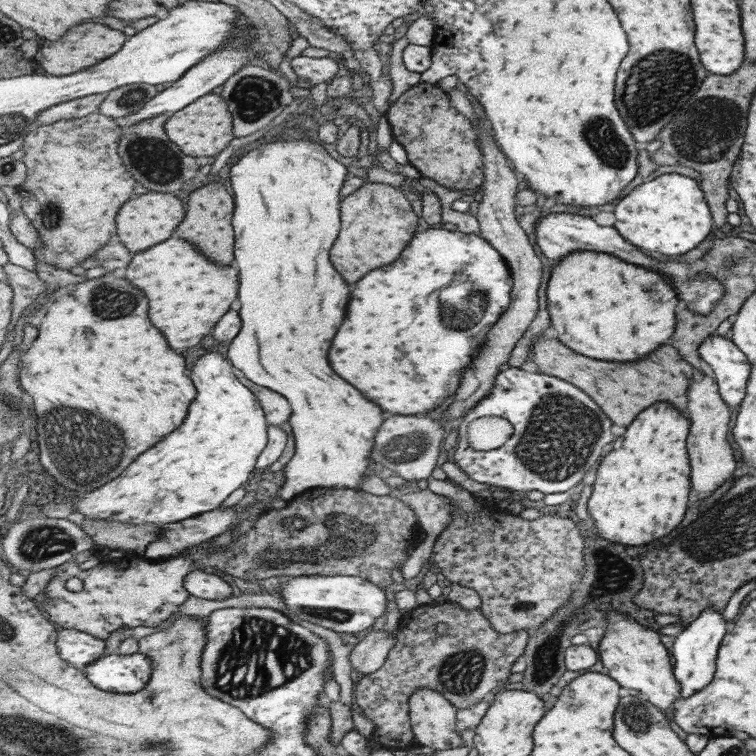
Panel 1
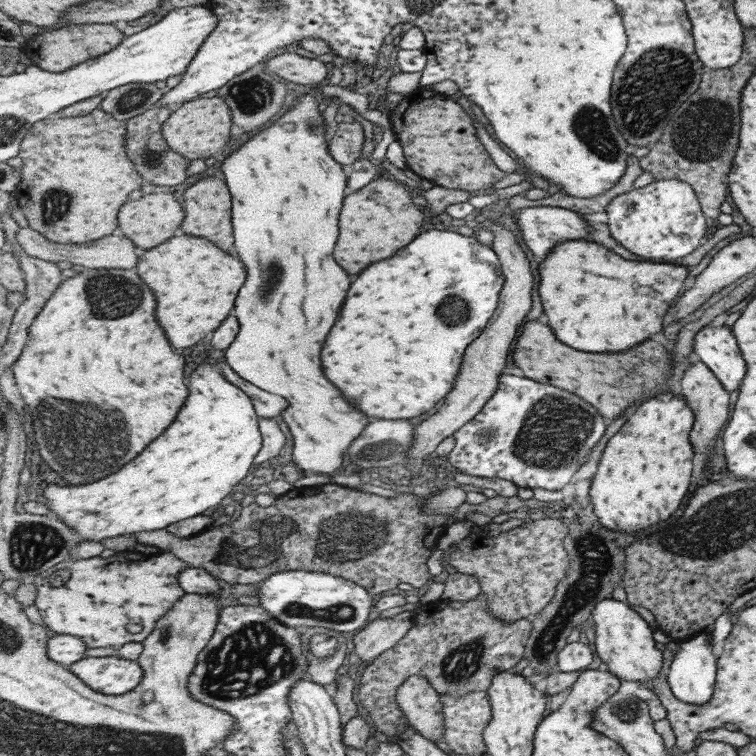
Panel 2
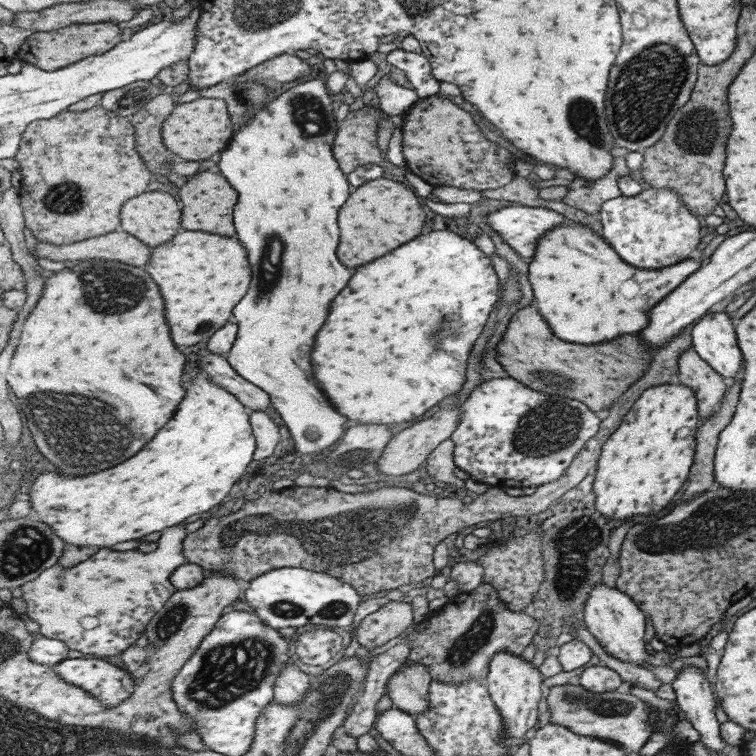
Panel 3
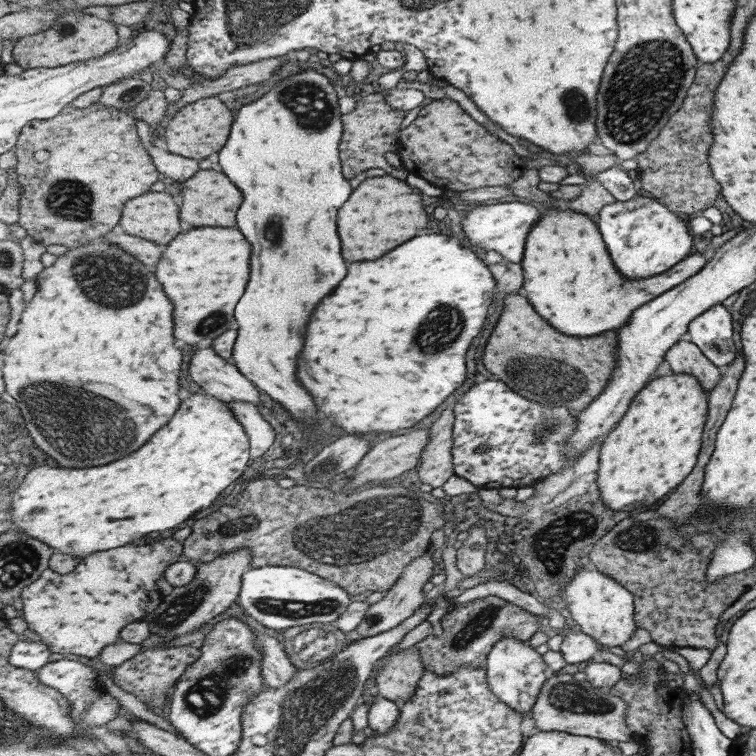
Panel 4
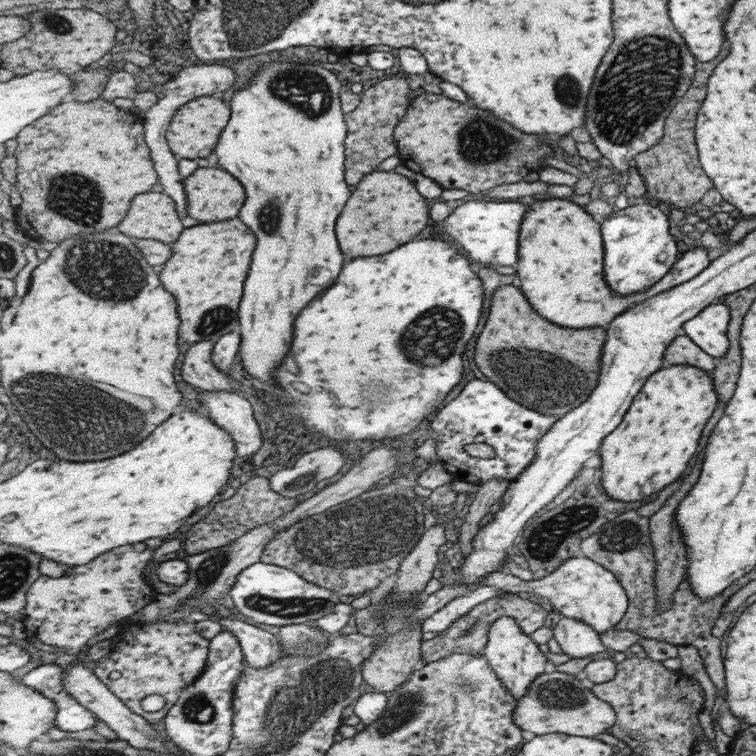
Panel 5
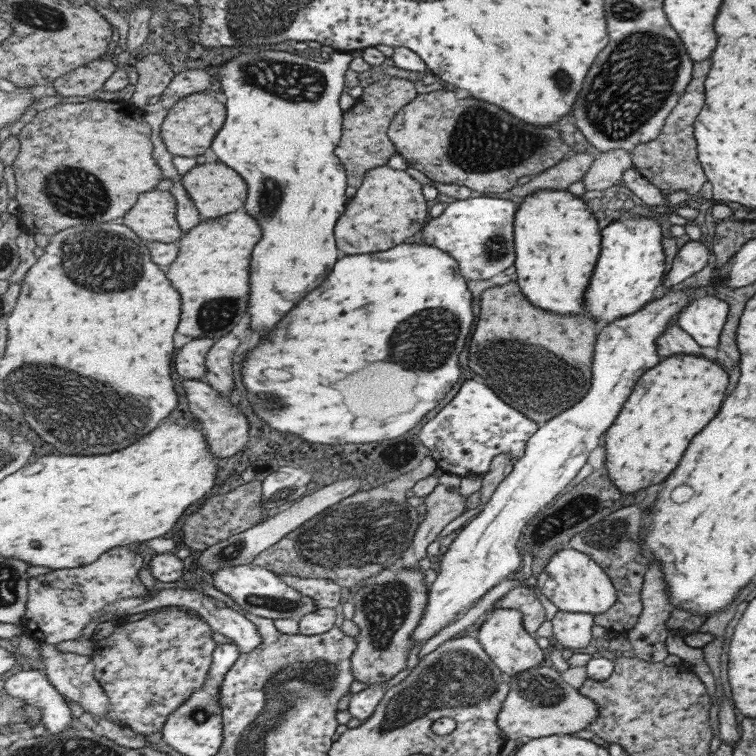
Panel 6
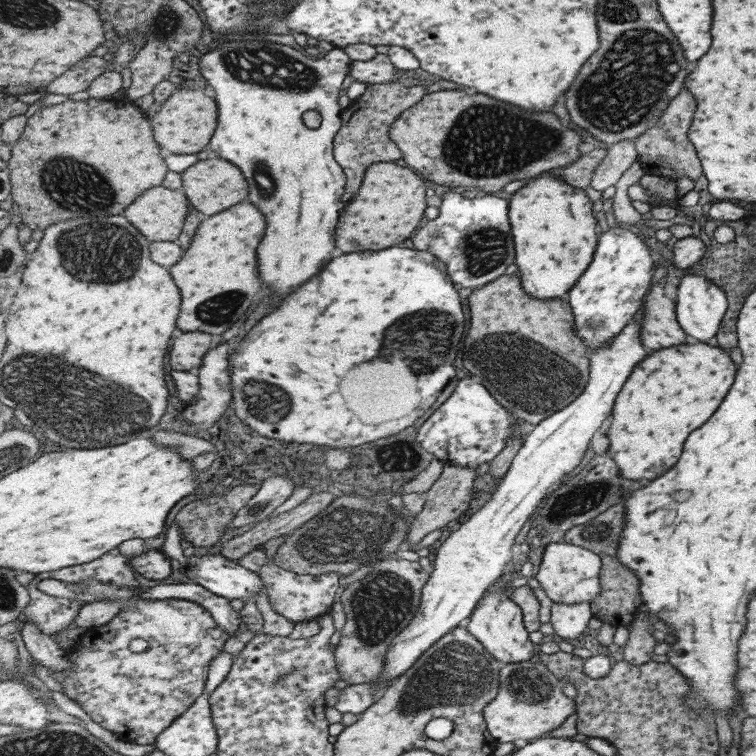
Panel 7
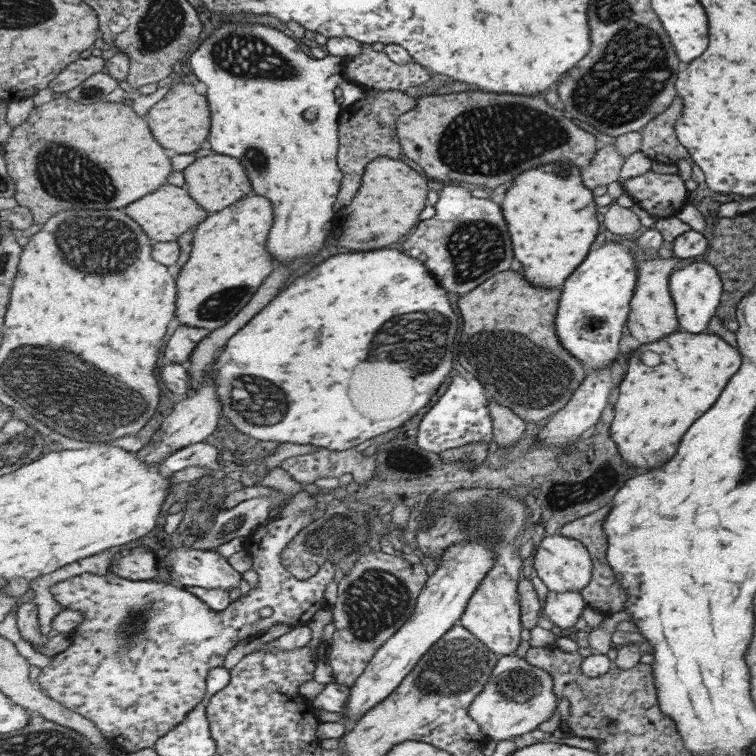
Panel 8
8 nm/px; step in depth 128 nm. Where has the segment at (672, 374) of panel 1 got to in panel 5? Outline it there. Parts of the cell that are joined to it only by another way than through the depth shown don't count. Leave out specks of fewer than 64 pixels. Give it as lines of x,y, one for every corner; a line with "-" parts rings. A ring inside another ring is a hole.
519,284
502,286
496,290
492,298
491,316
487,328
477,340
477,364
493,384
502,389
519,404
525,405
549,416
563,416
581,403
591,394
596,386
596,380
602,367
603,346
606,340
606,330
601,327
569,330
551,324
531,308
525,294
517,288

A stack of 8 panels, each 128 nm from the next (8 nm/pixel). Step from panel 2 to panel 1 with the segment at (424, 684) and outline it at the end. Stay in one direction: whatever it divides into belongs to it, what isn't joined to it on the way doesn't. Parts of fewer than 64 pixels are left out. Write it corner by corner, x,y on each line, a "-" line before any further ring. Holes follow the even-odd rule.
431,688
415,692
409,699
412,730
417,743
435,751
461,749
458,708

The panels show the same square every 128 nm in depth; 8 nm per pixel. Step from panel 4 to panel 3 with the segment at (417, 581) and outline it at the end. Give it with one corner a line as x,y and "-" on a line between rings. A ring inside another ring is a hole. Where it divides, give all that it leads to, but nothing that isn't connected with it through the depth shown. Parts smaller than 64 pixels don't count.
391,601
373,614
366,616
356,631
356,638
367,650
379,648
389,640
398,638
415,626
413,604

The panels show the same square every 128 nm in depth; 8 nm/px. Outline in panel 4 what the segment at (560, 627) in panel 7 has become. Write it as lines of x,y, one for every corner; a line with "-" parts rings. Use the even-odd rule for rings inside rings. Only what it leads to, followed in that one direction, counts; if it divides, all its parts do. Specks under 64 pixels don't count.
578,628
563,634
559,652
566,663
589,660
597,651
608,651
626,661
626,652
619,646
604,646

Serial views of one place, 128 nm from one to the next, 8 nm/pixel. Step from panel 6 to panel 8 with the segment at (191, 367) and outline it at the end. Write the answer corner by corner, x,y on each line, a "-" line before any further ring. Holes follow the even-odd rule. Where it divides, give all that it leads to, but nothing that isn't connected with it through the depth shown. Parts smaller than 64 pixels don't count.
180,324
165,348
169,363
183,364
189,361
200,340
210,336
211,332
207,328
193,328
193,326
181,326

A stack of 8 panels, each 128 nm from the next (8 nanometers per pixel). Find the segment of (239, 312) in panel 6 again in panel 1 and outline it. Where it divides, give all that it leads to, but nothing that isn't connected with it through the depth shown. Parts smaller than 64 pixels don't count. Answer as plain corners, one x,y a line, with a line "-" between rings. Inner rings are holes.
179,238
167,240
165,244
157,244
137,254
131,266
125,270
125,276
149,296
153,324
157,324
157,328
161,328
161,332
169,336
169,344
173,344
173,348
197,346
207,334
213,332
217,322
231,310
231,304
239,296
239,270
237,268
219,266
211,262
203,252
199,252
199,248
195,248
195,244
189,244

